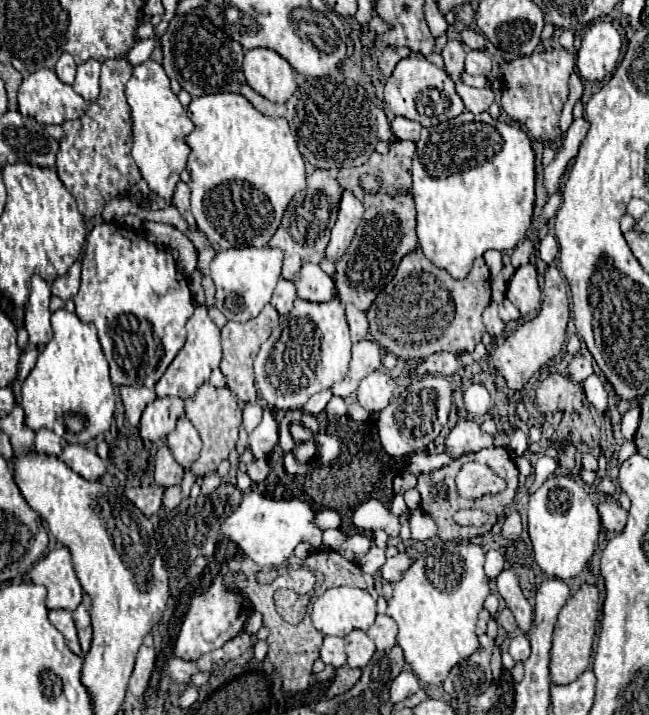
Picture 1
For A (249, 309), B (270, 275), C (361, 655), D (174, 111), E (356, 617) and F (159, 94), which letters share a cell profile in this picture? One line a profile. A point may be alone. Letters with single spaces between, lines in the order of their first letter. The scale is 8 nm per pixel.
A B
C
D F
E

